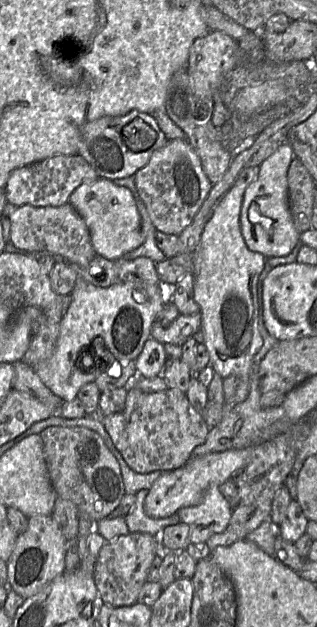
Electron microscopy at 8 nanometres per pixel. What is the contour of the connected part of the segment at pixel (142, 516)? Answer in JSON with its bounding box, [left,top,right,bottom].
[125,489,180,537]

